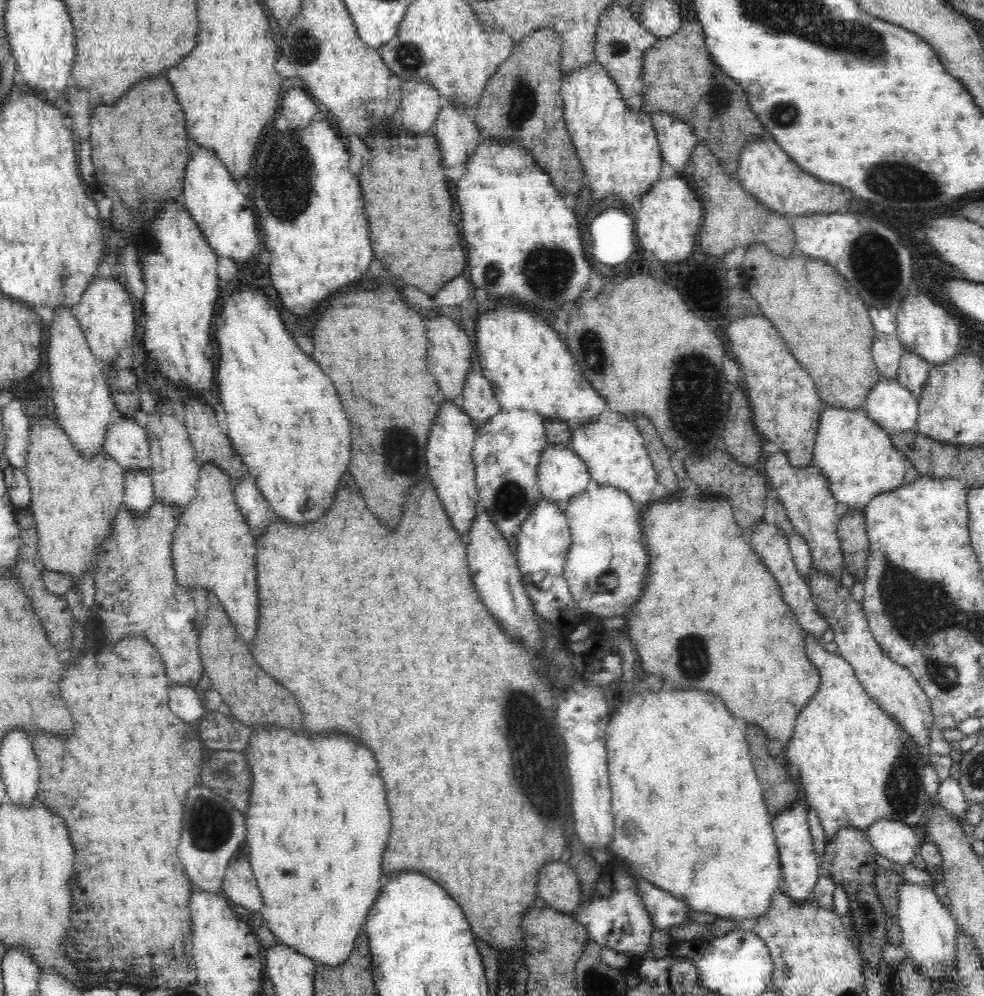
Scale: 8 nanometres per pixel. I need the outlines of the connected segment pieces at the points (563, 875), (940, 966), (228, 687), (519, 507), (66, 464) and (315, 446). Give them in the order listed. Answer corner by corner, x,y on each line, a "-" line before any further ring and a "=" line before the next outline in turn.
559,860
548,861
540,868
538,882
536,882
536,892
538,892
538,896
545,900
546,906
566,914
572,914
582,900
579,881
573,868
568,862
562,863
=
902,879
897,885
897,892
897,915
901,926
902,949
920,971
934,979
946,980
955,969
956,963
956,923
950,907
940,902
934,887
926,884
912,884
=
207,591
207,603
208,611
199,634
198,650
203,670
207,672
221,700
236,719
250,728
256,724
274,723
300,730
302,712
294,696
256,663
249,644
236,631
236,625
232,623
214,591
=
501,408
475,434
473,459
480,505
492,513
494,523
510,542
512,552
516,552
516,537
521,524
539,497
538,463
547,444
544,419
534,409
=
44,416
44,418
38,418
38,420
32,420
29,422
29,439
28,439
28,450
25,454
25,472
27,475
27,479
29,480
29,485
31,488
31,504
30,508
32,509
32,514
34,515
34,520
37,528
37,535
39,538
38,542
38,554
42,559
42,562
45,564
45,568
51,571
56,571
59,573
70,573
72,577
74,577
74,588
78,590
80,593
80,600
83,606
86,609
91,609
95,604
95,582
93,579
93,552
95,548
99,544
99,542
104,538
107,530
109,529
109,524
113,514
116,510
122,507
123,504
123,494
124,494
124,485
125,485
125,468
123,468
112,456
110,453
104,448
98,449
96,452
92,452
91,455
88,453
83,453
80,449
75,447
75,444
72,443
70,437
68,437
68,433
64,431
64,427
56,420
52,420
52,418
48,418
48,416
=
238,286
226,294
214,338
218,348
215,375
220,402
226,412
226,434
234,451
244,458
272,514
276,510
276,514
294,522
322,516
350,460
350,428
330,376
296,344
282,322
276,300
260,288

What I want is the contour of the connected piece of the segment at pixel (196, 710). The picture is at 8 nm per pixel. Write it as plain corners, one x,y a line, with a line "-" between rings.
174,682
168,688
168,696
170,696
172,712
176,712
176,716
180,716
184,722
196,724
206,710
195,687

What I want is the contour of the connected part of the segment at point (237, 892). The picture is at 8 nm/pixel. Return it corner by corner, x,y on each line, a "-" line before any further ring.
244,845
229,860
221,892
233,906
243,906
253,913
262,908
261,891
258,890
258,882
252,874
249,854

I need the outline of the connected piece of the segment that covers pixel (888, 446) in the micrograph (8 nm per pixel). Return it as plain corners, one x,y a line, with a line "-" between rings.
826,406
820,412
813,463
828,478
839,508
864,510
866,503
882,491
902,484
909,463
906,455
892,441
891,435
876,424
865,409

